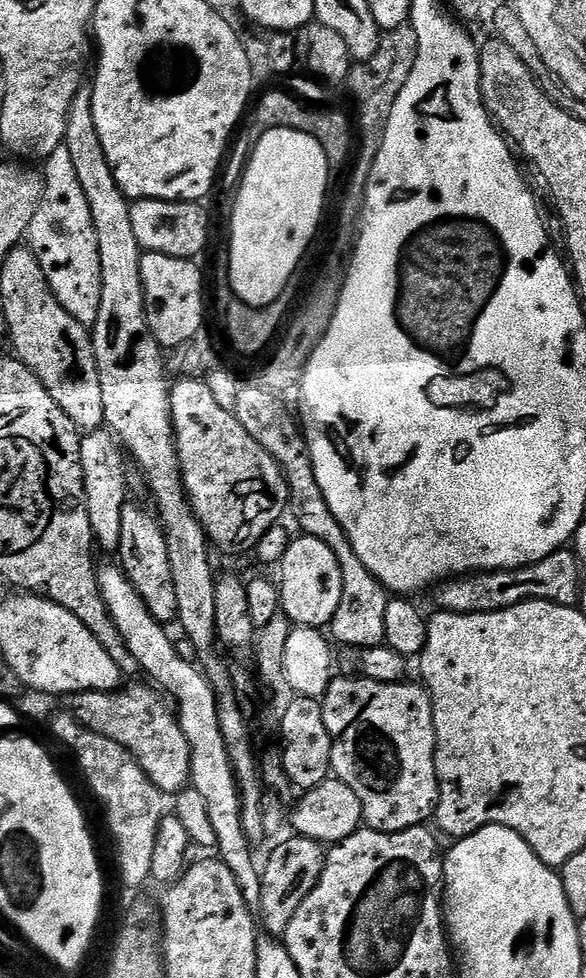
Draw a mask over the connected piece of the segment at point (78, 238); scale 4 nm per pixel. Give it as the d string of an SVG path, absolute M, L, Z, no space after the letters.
M61 146L43 161L44 193L41 205L29 226L27 243L40 257L40 265L48 279L52 292L62 306L78 322L93 325L98 318L100 291L102 290L102 266L98 258L98 234L94 230L94 218L90 202L82 191L82 182L74 170L70 150Z

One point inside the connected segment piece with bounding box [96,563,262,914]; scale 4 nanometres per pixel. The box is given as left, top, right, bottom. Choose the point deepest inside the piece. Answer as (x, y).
(211, 774)

